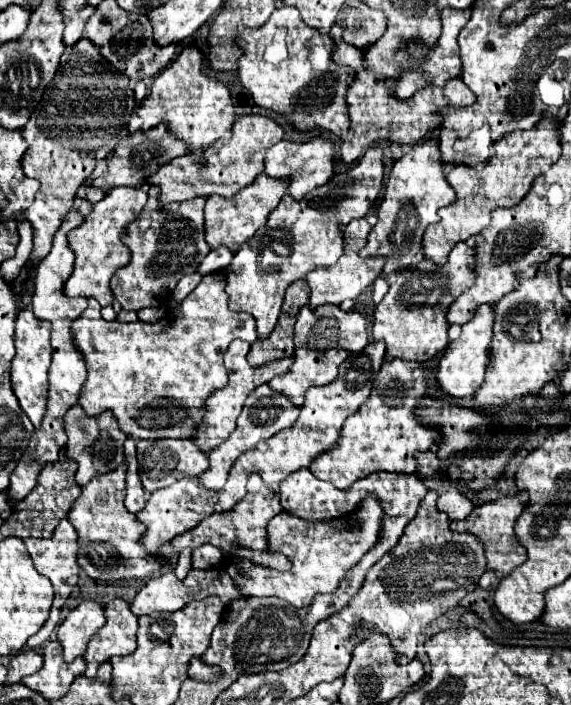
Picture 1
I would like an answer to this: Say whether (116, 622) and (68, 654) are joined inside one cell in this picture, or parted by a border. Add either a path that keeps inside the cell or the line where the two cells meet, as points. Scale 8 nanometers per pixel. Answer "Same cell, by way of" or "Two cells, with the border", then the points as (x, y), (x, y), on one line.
Two cells, with the border (83, 657), (83, 655), (85, 655), (86, 653), (89, 641), (93, 638), (93, 635), (103, 625), (105, 625), (106, 619), (103, 605)

